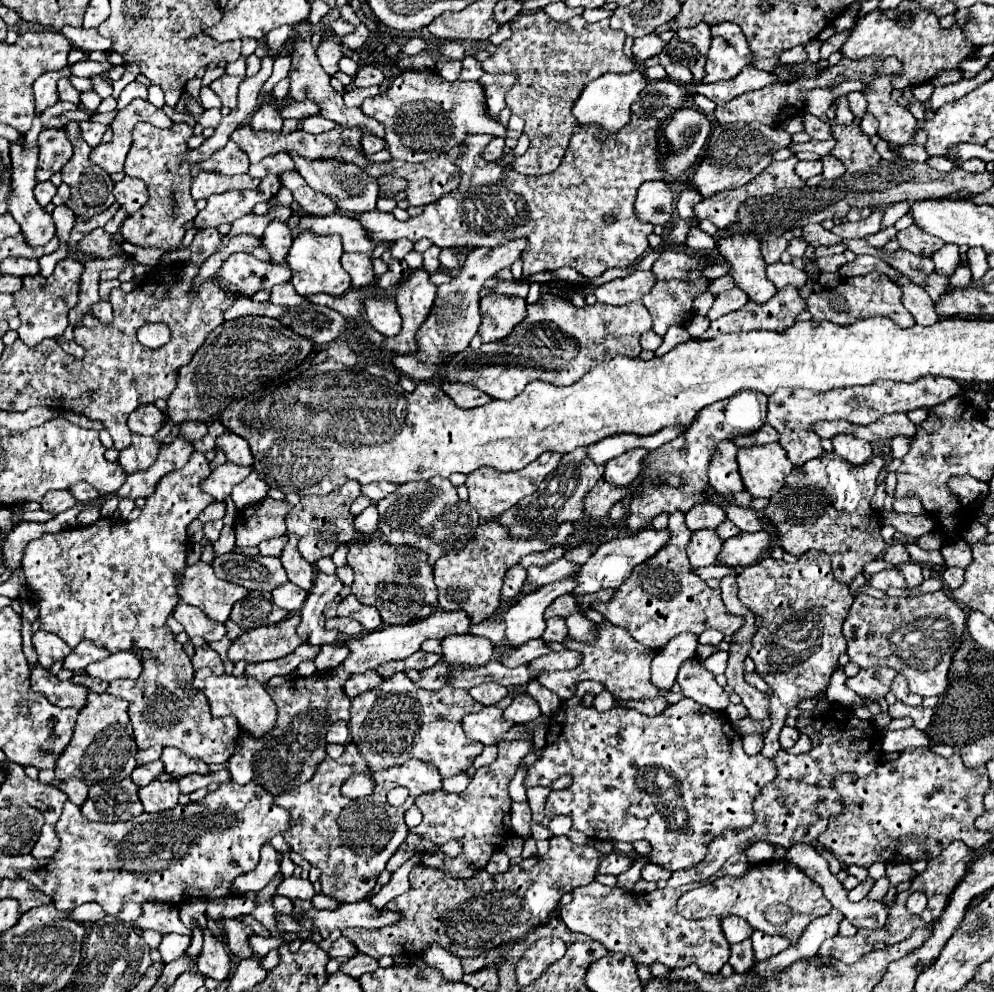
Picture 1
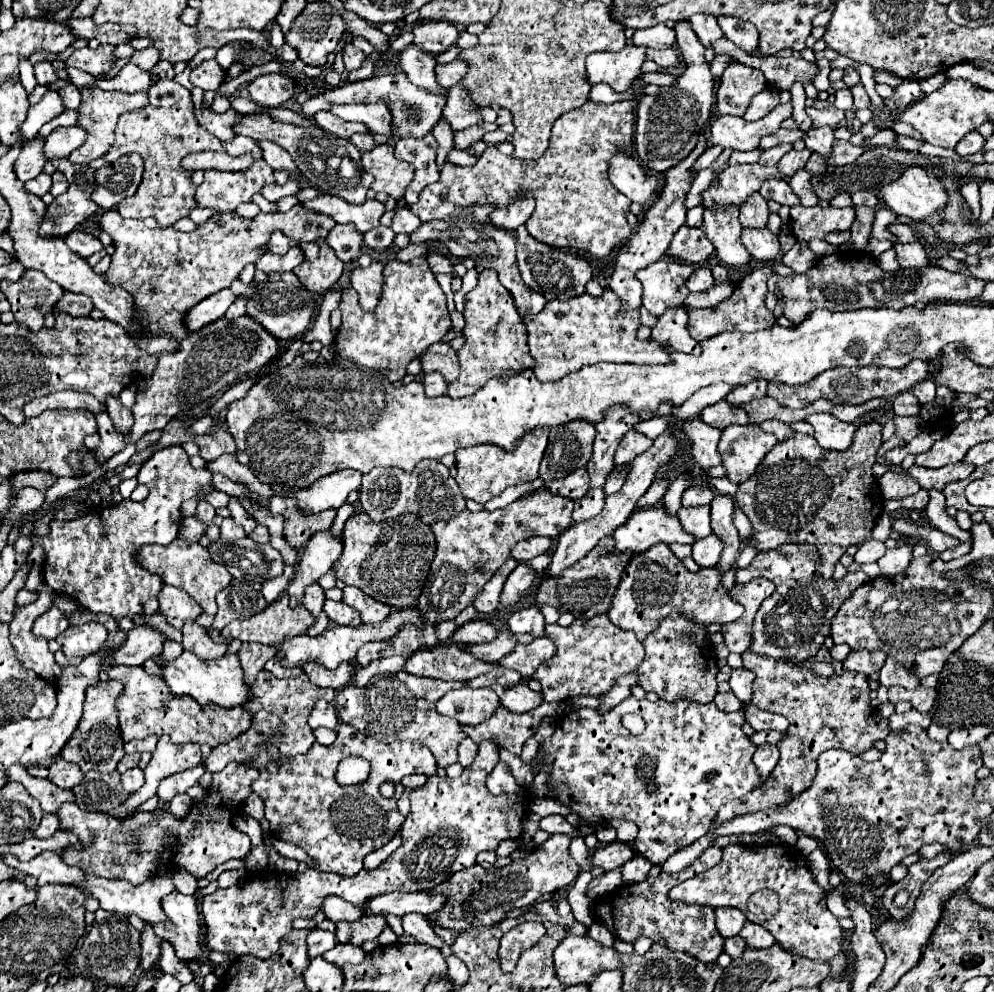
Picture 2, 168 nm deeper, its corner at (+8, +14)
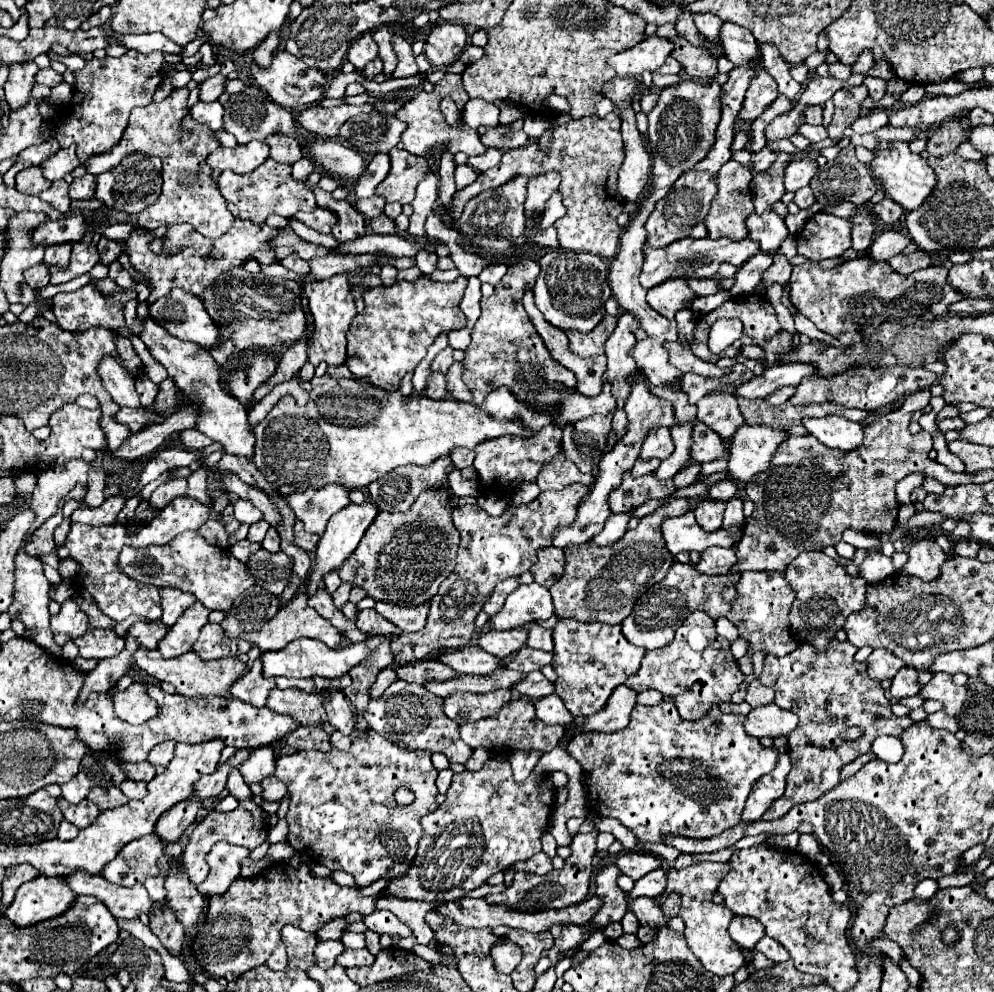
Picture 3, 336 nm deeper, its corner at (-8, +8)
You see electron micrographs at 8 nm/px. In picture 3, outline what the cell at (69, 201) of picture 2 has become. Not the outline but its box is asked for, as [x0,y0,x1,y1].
[44,244,72,270]

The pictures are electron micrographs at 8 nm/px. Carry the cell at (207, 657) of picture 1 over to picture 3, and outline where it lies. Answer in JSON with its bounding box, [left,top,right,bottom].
[192,624,240,660]

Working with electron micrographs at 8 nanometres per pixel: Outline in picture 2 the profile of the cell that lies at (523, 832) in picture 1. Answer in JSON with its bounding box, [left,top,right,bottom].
[486,762,522,794]

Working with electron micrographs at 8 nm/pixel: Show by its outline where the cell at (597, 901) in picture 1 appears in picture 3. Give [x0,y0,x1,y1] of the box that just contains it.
[664,862,744,976]

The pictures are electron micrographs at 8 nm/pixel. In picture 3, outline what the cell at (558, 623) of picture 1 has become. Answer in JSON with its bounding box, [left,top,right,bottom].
[528,624,552,652]

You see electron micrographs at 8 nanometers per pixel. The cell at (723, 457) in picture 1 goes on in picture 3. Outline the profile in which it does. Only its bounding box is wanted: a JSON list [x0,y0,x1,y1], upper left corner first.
[690,422,724,462]

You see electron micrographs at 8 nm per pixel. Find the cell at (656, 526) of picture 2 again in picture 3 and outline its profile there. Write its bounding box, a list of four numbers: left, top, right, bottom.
[662,510,744,554]

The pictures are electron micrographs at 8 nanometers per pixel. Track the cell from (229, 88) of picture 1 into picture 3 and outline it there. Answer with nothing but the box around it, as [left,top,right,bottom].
[198,74,226,102]

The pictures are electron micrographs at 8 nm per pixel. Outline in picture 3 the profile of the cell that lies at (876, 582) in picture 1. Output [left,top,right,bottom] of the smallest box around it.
[900,536,948,582]

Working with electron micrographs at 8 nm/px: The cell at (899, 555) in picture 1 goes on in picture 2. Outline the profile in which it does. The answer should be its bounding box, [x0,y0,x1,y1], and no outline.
[854,538,886,564]

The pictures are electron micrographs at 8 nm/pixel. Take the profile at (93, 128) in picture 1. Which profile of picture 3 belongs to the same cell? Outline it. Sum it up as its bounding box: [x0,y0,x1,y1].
[40,146,80,182]

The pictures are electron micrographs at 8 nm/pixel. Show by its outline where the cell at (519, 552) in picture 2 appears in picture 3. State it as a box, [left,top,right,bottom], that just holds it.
[530,546,564,588]

